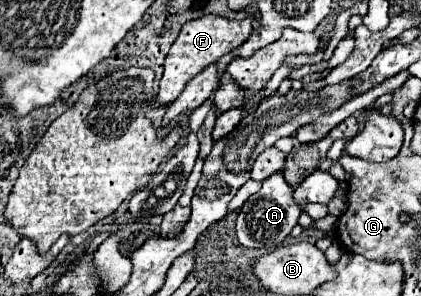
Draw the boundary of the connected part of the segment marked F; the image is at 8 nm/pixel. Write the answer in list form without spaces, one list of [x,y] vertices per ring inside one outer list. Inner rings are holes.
[[[202,16],[198,20],[192,20],[188,24],[182,26],[182,32],[178,34],[176,42],[172,44],[166,62],[164,62],[164,76],[160,80],[160,90],[154,98],[154,108],[158,106],[168,106],[176,100],[176,96],[184,90],[184,86],[188,84],[188,80],[192,80],[196,74],[200,74],[206,66],[218,62],[224,54],[232,52],[234,48],[238,48],[252,32],[252,18],[244,18],[244,20],[228,20],[222,16]]]

